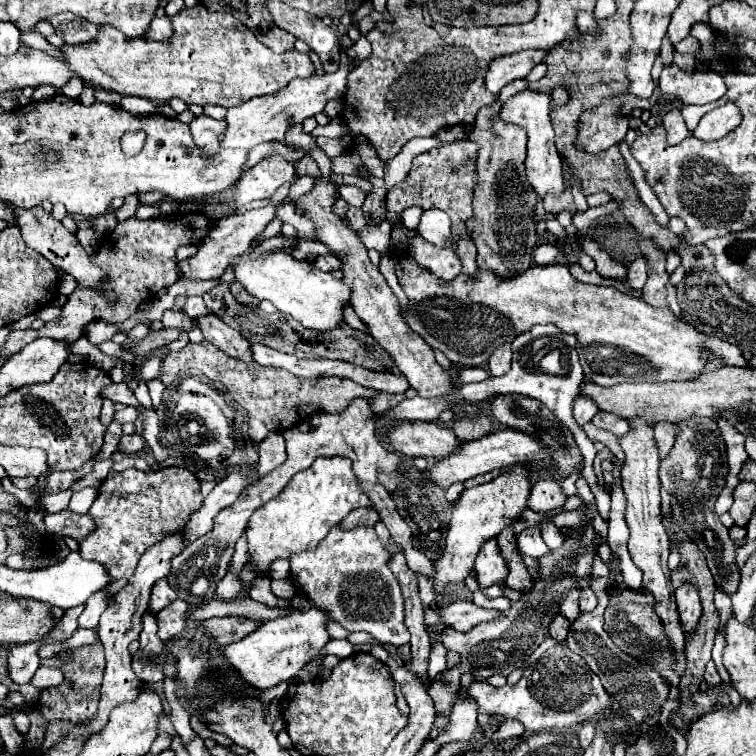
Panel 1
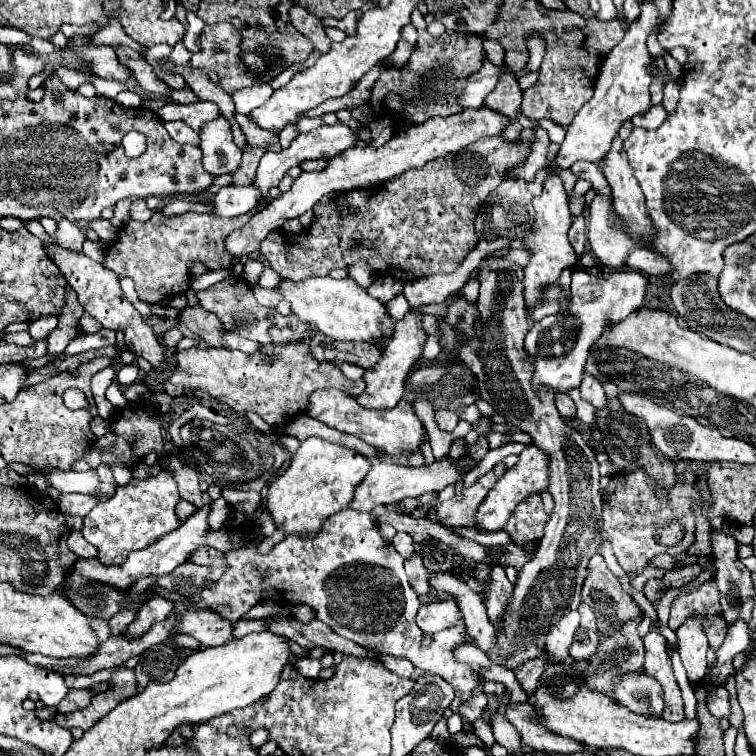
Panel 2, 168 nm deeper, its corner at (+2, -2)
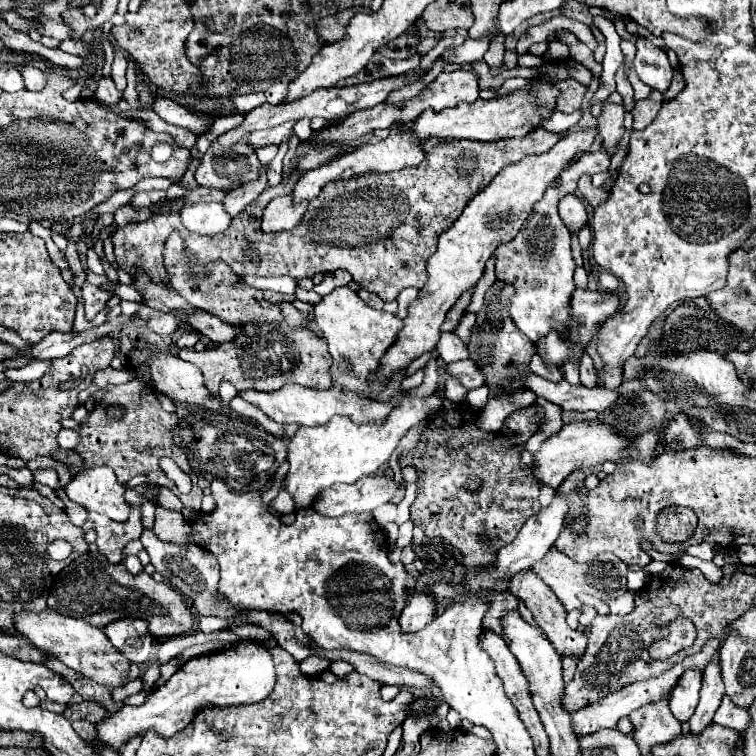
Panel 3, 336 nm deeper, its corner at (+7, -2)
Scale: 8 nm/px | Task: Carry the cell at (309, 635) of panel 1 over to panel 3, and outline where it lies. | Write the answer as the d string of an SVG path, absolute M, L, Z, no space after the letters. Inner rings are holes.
M247 641L247 643L235 643L225 651L219 653L211 653L211 655L199 655L189 659L179 671L175 671L163 685L159 685L151 695L147 695L143 705L123 705L119 711L115 711L113 715L105 717L101 723L95 725L97 731L97 747L99 743L103 747L109 747L113 751L121 751L125 747L125 743L135 737L135 735L143 735L149 729L155 729L163 739L173 737L177 731L185 729L203 707L239 707L239 705L251 705L251 703L259 703L265 697L271 695L275 685L275 667L273 667L273 659L269 649L263 643L255 643L255 641Z

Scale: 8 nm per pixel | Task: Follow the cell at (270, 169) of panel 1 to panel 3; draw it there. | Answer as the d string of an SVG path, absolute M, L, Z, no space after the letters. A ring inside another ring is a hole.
M195 203L181 209L181 219L189 231L199 235L217 235L225 231L231 223L229 213L223 209L223 203Z

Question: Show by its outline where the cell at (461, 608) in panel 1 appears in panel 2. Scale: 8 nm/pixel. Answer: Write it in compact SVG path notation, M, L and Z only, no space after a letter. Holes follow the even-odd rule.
M454 599L446 601L434 601L434 603L424 603L418 609L416 623L424 633L438 633L448 627L452 627L458 621L458 607Z

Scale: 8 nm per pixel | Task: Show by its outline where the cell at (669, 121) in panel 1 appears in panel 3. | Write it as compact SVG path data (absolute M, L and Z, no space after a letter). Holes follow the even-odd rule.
M627 17L627 33L631 33L633 37L637 37L637 55L635 55L635 71L639 75L639 79L649 85L651 89L657 89L661 93L667 91L671 77L673 77L673 67L669 65L667 53L661 51L659 47L651 45L643 35L637 33L637 23Z

